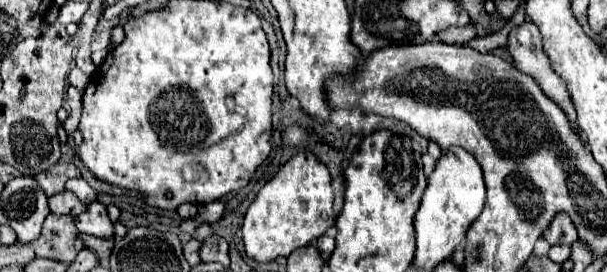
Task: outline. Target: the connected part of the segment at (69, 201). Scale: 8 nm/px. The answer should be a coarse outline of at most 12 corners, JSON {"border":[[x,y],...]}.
{"border":[[71,192],[49,198],[55,214],[79,216],[87,206]]}

